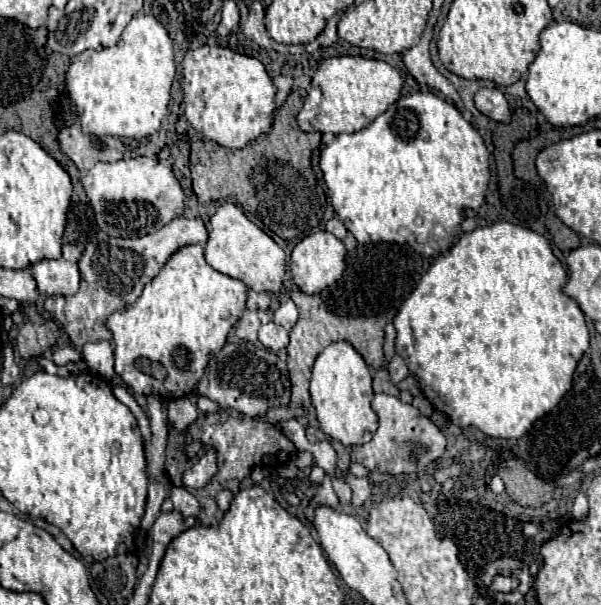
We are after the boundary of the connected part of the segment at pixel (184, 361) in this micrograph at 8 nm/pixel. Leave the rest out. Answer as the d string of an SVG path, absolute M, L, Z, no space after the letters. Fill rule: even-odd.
M198 244L180 248L152 280L144 286L142 296L122 312L108 318L114 338L116 374L136 394L156 394L164 400L176 400L194 392L200 382L210 354L226 344L228 332L236 326L246 308L246 286L226 274L216 272L204 260L204 248ZM138 358L160 362L166 370L164 380L144 376L136 368Z

